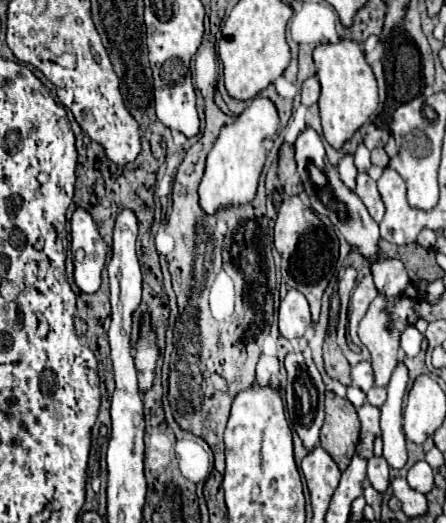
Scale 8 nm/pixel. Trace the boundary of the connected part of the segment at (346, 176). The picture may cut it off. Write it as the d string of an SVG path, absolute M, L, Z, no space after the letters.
M346 153L340 161L338 161L338 173L340 173L340 179L350 187L350 189L354 189L354 185L356 185L356 167L354 167L354 157L352 157L352 153Z

